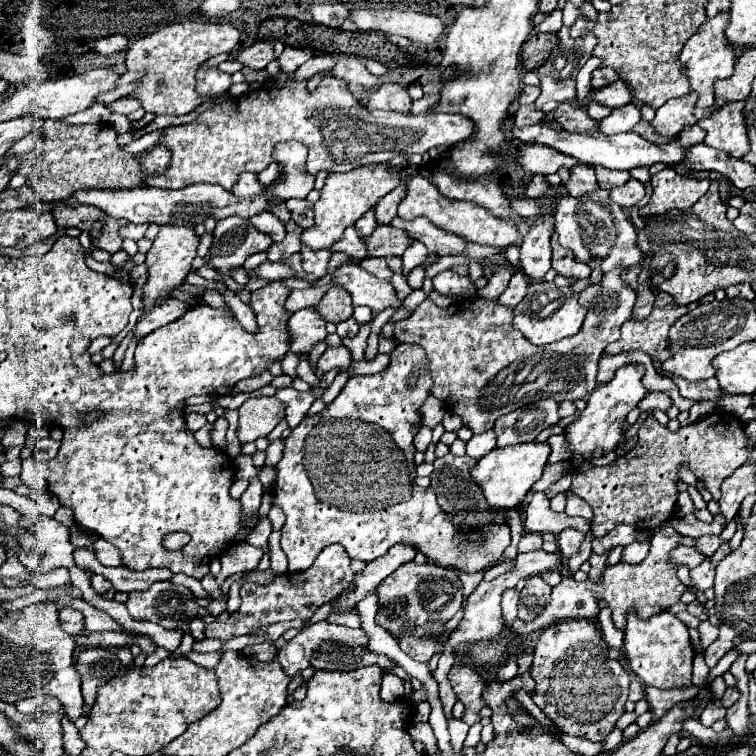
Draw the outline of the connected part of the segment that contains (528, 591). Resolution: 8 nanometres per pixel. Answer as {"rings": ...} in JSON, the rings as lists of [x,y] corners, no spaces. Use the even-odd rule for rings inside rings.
{"rings":[[[531,576],[519,594],[519,618],[529,622],[547,606],[551,598],[551,586],[541,576]]]}

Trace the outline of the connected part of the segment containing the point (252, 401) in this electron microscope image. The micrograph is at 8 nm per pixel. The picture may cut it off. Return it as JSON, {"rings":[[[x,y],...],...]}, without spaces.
{"rings":[[[247,398],[239,408],[237,438],[241,444],[267,436],[285,418],[285,406],[275,398]]]}

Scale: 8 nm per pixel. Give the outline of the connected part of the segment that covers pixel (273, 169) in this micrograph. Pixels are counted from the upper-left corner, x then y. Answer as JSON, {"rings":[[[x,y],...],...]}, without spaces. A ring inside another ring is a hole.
{"rings":[[[271,162],[263,172],[259,172],[259,174],[257,174],[257,178],[261,180],[261,184],[269,186],[269,184],[277,178],[277,174],[279,174],[279,166],[277,166],[277,162]]]}

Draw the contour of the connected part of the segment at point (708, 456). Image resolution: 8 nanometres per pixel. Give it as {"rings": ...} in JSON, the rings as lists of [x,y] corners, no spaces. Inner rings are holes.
{"rings":[[[713,412],[713,414],[705,416],[699,422],[687,424],[687,426],[671,432],[669,428],[661,426],[657,420],[653,420],[651,416],[647,416],[641,422],[641,426],[639,426],[637,444],[627,454],[619,456],[613,464],[595,466],[595,468],[591,468],[587,472],[581,472],[581,474],[573,476],[571,490],[577,496],[581,496],[593,508],[593,534],[599,538],[599,536],[607,534],[609,530],[613,530],[617,524],[633,524],[639,530],[655,530],[661,524],[665,524],[673,516],[673,508],[675,508],[675,502],[677,502],[677,494],[679,492],[677,492],[675,482],[679,480],[677,464],[681,464],[681,462],[687,462],[689,464],[689,468],[695,472],[697,479],[705,483],[705,487],[711,492],[713,500],[717,500],[721,496],[721,492],[719,492],[721,482],[735,468],[739,468],[747,460],[747,446],[745,446],[747,436],[743,432],[743,426],[745,424],[737,416],[733,416],[729,412]]]}

